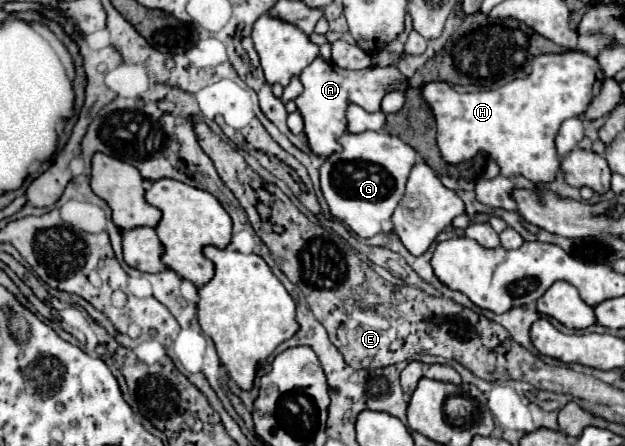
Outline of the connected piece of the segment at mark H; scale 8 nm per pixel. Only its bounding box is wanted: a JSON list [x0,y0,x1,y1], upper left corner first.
[422,50,604,184]

